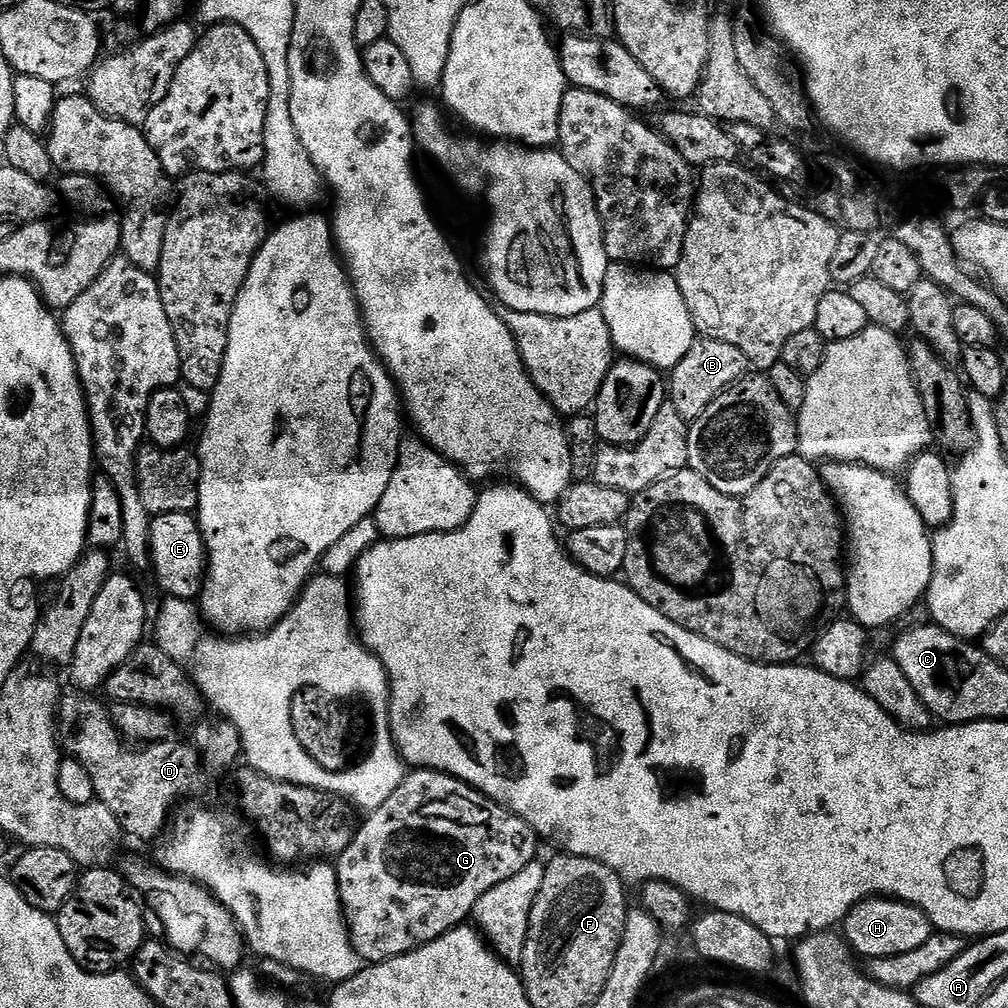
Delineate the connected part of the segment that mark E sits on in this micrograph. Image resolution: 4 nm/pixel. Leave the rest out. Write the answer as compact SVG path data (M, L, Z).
M193 513L162 514L153 516L150 526L152 539L152 566L156 580L164 594L192 602L204 591L206 553L200 521Z

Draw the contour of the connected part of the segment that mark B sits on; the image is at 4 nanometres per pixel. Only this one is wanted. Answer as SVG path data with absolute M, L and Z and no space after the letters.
M707 338L697 339L690 346L686 358L678 362L678 366L670 372L670 402L678 414L686 421L697 420L722 393L732 387L749 371L750 365L746 354L738 350L738 346L730 346L730 342L718 342Z

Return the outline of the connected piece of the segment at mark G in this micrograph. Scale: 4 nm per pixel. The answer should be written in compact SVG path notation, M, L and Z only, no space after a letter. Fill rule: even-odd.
M433 768L409 771L398 786L398 790L394 790L394 794L390 794L390 798L386 798L382 806L367 813L366 819L368 821L365 824L361 823L357 827L350 846L346 846L344 853L335 861L334 867L340 883L340 904L344 907L344 923L348 926L348 937L351 938L354 950L360 955L361 961L368 964L380 964L395 956L413 952L415 948L434 942L452 928L461 927L471 917L472 911L476 909L478 898L482 898L486 890L498 886L498 882L506 882L506 878L514 878L514 874L518 874L522 866L526 866L538 856L536 853L537 834L525 820L518 818L518 814L506 810L488 796L483 796L478 789L472 788L466 782L445 772L436 772Z

